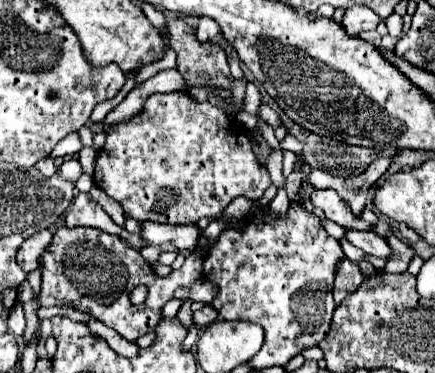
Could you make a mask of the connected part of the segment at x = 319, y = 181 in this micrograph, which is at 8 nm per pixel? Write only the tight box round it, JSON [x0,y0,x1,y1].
[310,158,390,218]

